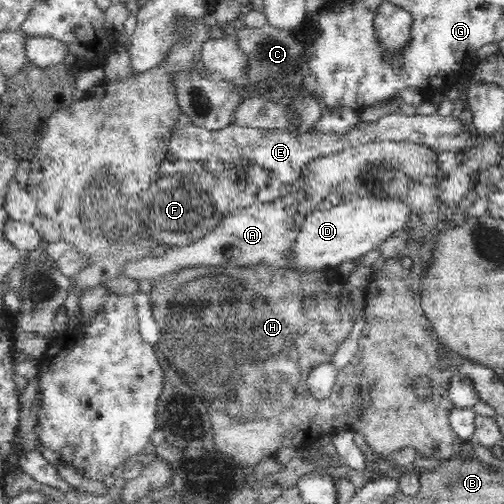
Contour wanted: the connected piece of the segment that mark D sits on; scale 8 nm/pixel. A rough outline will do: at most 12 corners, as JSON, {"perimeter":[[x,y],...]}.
{"perimeter":[[341,200],[306,217],[286,267],[315,273],[379,251],[401,200]]}

